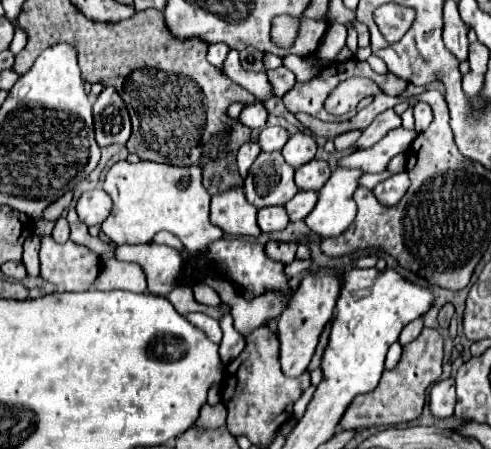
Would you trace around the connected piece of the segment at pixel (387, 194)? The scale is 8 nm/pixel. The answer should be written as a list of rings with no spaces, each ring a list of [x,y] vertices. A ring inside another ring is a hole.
[[[403,172],[403,174],[395,174],[395,176],[391,176],[389,180],[377,184],[373,192],[375,192],[375,198],[377,198],[383,206],[391,208],[391,206],[399,204],[401,196],[405,196],[409,184],[411,184],[411,180],[409,180],[409,176]]]

